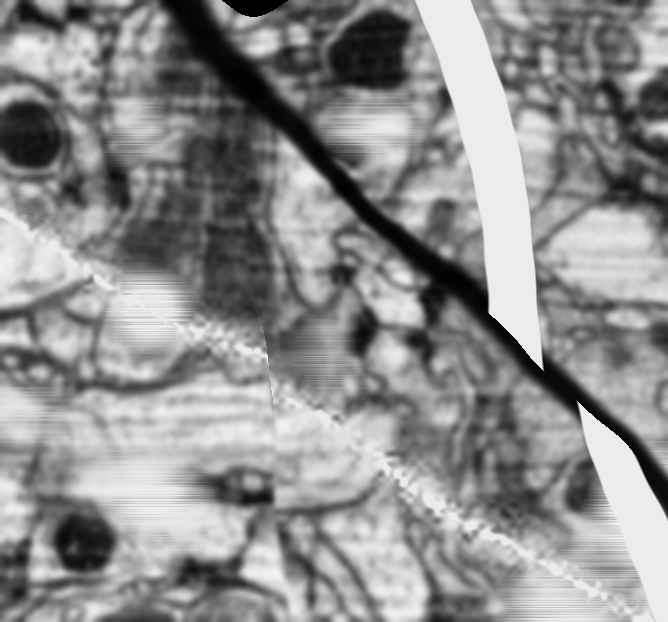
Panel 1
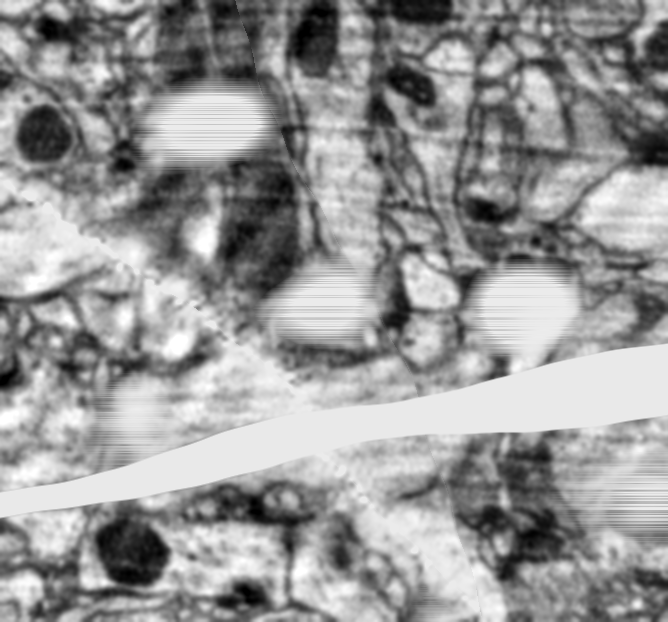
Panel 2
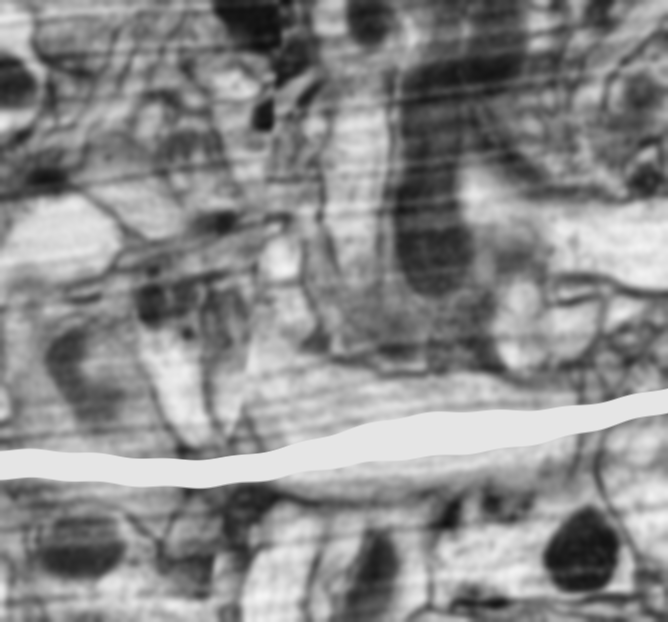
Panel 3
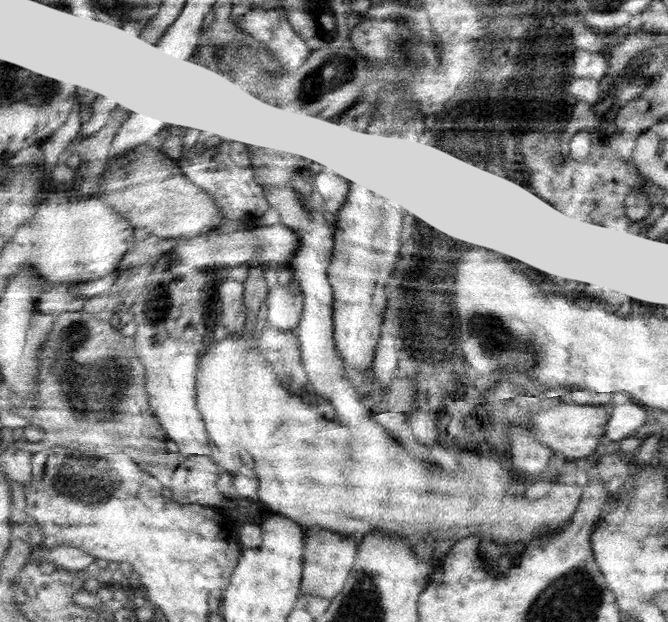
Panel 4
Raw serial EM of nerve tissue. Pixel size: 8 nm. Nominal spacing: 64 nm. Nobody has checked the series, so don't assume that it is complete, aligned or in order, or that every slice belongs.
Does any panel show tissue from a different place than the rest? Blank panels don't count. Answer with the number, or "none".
none

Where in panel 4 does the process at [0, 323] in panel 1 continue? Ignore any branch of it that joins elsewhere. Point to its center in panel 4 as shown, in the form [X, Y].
[623, 419]

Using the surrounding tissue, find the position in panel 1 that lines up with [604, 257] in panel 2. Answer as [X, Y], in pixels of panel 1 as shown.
[566, 296]

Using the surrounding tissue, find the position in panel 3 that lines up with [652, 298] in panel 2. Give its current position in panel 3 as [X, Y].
[56, 344]

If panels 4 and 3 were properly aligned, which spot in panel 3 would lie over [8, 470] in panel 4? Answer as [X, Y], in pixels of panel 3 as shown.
[2, 551]

